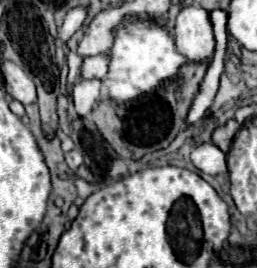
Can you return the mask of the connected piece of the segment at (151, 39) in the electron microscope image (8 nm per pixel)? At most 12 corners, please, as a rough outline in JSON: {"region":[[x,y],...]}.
{"region":[[126,16],[104,96],[128,102],[176,78],[186,58],[166,28]]}

